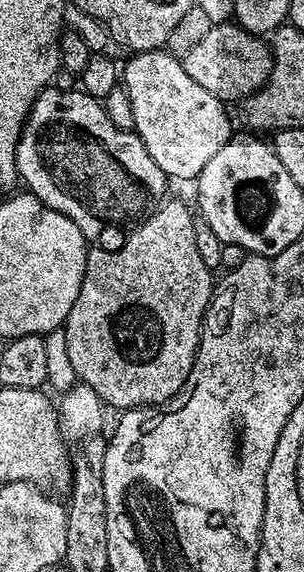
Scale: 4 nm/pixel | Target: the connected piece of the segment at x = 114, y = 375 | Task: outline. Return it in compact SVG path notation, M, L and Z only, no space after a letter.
M166 200L159 205L158 209L154 211L153 214L149 215L139 225L137 228L131 229L134 230L130 234L130 239L127 240L126 243L123 244L119 250L94 250L91 249L89 253L86 255L86 271L84 272L84 280L82 281L82 287L80 288L80 292L76 296L76 304L72 304L72 312L68 312L68 316L66 317L64 323L64 329L67 336L67 348L68 348L68 357L72 362L72 368L75 369L75 376L77 381L81 383L83 386L87 386L88 388L92 388L94 392L98 396L100 396L103 400L103 403L107 407L115 406L118 409L118 412L125 412L127 410L134 410L137 406L161 406L162 403L170 401L171 398L175 398L179 392L182 391L183 384L188 380L188 372L192 372L192 364L194 363L194 357L196 356L196 352L198 351L198 345L200 344L200 340L202 339L202 324L206 317L206 311L210 309L210 299L212 297L212 271L208 267L205 266L203 257L200 256L199 249L196 248L196 232L198 227L196 225L195 215L192 213L190 215L190 210L185 206L182 202L170 202L171 200Z

